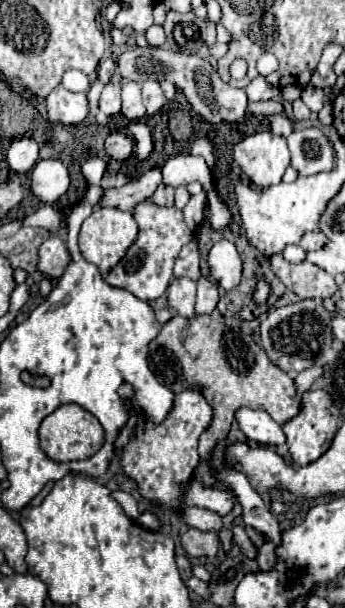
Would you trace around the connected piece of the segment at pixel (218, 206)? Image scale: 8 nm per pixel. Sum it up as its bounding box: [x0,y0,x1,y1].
[205,189,231,229]

